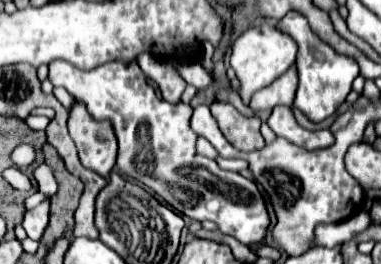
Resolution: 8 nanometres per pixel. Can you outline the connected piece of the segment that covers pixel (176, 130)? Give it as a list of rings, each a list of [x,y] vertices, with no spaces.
[[[53,60],[49,62],[49,80],[53,86],[63,86],[75,100],[81,100],[87,104],[89,114],[99,120],[111,120],[117,140],[119,140],[119,154],[117,154],[117,168],[157,192],[169,206],[173,206],[177,212],[193,218],[193,220],[211,220],[217,224],[217,228],[223,234],[229,234],[237,238],[241,244],[249,246],[255,242],[261,242],[269,228],[269,212],[265,206],[263,196],[259,194],[259,188],[243,178],[237,172],[227,172],[217,166],[215,160],[209,160],[205,156],[199,156],[195,152],[195,138],[197,134],[189,130],[189,118],[191,118],[191,106],[177,102],[169,104],[163,98],[157,98],[155,90],[147,84],[145,74],[141,72],[137,62],[121,62],[113,60],[107,64],[101,64],[93,70],[79,70],[77,66],[65,62],[65,60]]]

